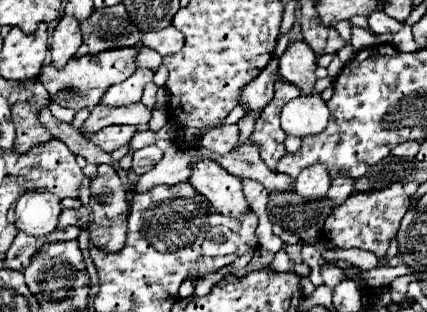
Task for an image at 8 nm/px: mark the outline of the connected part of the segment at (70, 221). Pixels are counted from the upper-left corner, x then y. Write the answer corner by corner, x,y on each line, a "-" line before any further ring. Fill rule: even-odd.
100,165
96,177
90,179
90,201
88,205
80,205
76,209
66,209
60,214
56,229
67,225
75,225
80,229
88,229
90,231
90,243
106,253
118,253
122,249
122,245
126,243
126,223
128,223
128,213
130,213
130,205
126,201
126,187
122,185
118,173
108,167
108,165

